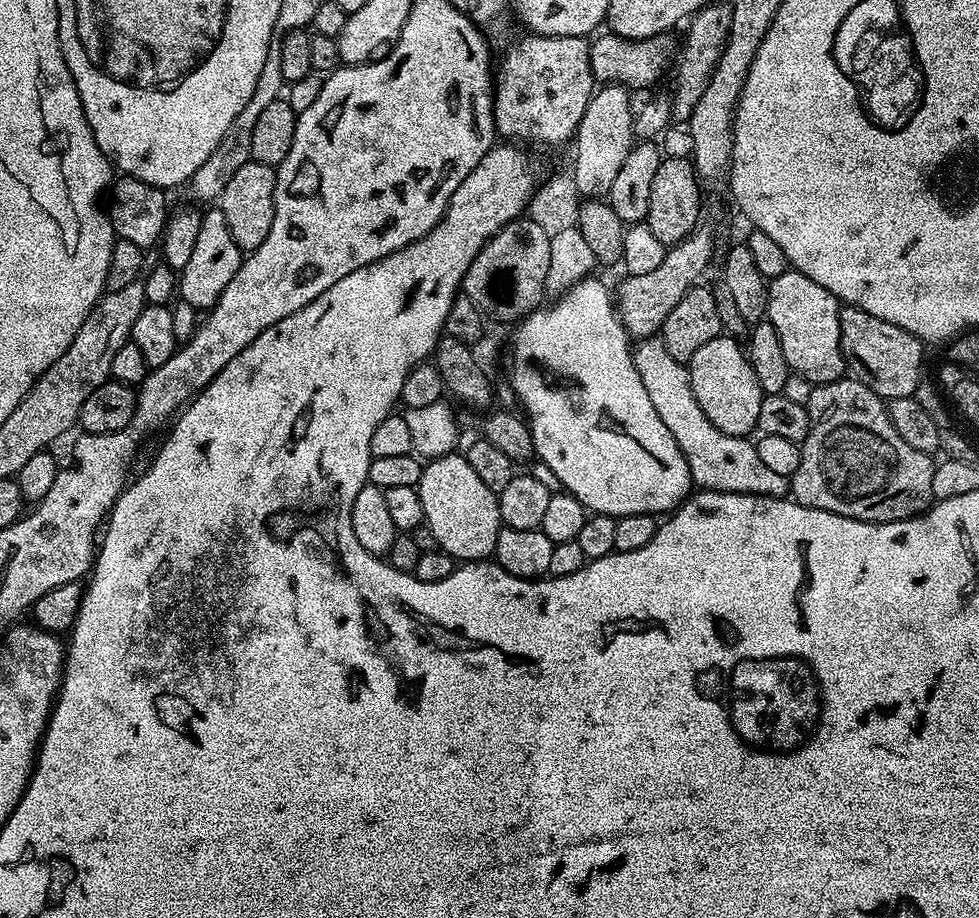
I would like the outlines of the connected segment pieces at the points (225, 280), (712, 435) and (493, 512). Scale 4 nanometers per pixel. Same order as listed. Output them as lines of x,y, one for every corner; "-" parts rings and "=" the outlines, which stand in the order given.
212,206
200,217
198,238
194,241
194,250
190,253
190,262
179,269
178,296
192,308
210,310
218,302
222,290
230,286
230,278
238,274
242,259
242,249
234,242
234,234
230,234
230,226
226,226
226,214
222,214
219,206
=
644,338
639,344
635,357
638,378
642,378
642,386
646,386
646,394
650,394
650,403
658,418
662,418
666,430
674,434
674,442
678,442
678,450
682,450
686,466
690,466
693,485
710,492
787,497
790,492
789,477
769,470
762,463
762,458
758,458
758,450
751,439
726,434
704,417
702,406
698,406
694,398
686,365
666,350
664,341
=
453,450
445,456
429,459
423,465
418,491
422,498
424,523
434,530
439,551
447,552
457,562
484,562
496,551
498,534
502,527
500,502
497,493
478,479
478,473
470,467
470,462
459,451

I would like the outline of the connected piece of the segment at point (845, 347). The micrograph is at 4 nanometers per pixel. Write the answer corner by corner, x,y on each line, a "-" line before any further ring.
841,307
840,348
844,351
847,371
855,379
870,386
870,390
874,390
874,394
878,394
886,402
913,397
925,375
925,341
902,330
902,326
894,326
890,322
882,322
882,318
874,318
874,314
866,314
866,310
861,308

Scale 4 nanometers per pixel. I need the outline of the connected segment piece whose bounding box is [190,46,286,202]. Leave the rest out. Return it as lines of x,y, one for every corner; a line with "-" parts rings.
273,46
268,51
266,66
262,66
262,74
258,74
258,86
254,86
254,94
250,94
250,102
246,102
246,106
242,106
238,118
234,118
234,122
230,122
230,130
222,138
222,142
214,150
214,154
210,154
210,158
206,158
206,162
202,162
202,166
192,176
190,189
192,188
194,199
212,200
208,202
219,201
222,190
226,190
226,182
230,182
230,178
234,178
234,170
246,166
252,159
250,138
254,134
254,125
258,122
262,110
266,110
266,106
270,106
270,102
281,99
283,92
280,91
283,88
286,88
286,81
282,78
282,50
278,46

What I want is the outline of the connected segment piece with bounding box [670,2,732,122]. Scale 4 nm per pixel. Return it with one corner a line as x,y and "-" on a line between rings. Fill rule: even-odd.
709,2
691,17
687,25
688,37
682,40
682,47
678,52
676,68
676,93
671,93
673,117
680,122
687,122
694,114
694,106
698,106
698,98
706,94
706,86
710,86
710,78
718,66
718,58
722,58
724,46
728,42
728,31
732,25
732,5
-
680,62
680,65
678,65

